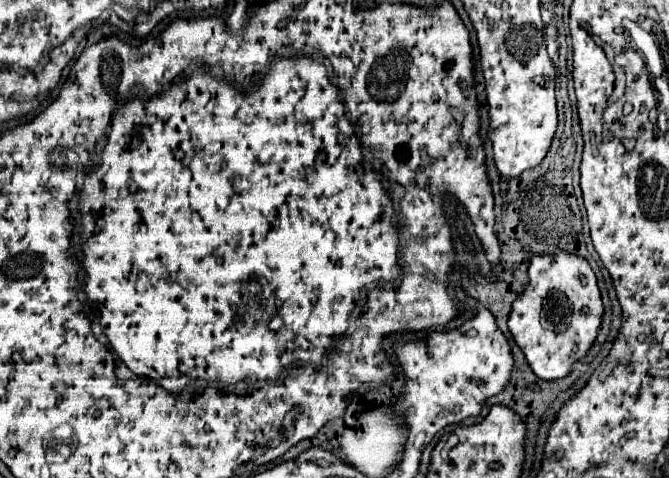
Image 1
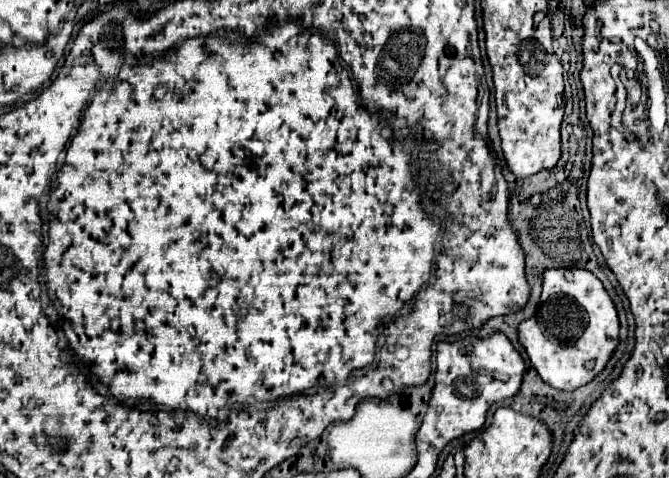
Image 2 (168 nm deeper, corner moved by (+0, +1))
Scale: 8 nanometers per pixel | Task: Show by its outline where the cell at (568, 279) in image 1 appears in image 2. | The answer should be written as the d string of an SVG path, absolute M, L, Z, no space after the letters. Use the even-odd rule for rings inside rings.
M550 268L544 272L540 306L536 316L520 324L520 344L526 348L532 366L536 368L536 372L546 384L566 392L572 392L588 384L606 368L618 342L620 342L620 320L618 320L616 306L608 296L608 292L604 290L602 282L592 272L578 270L578 268L570 268L570 270Z

